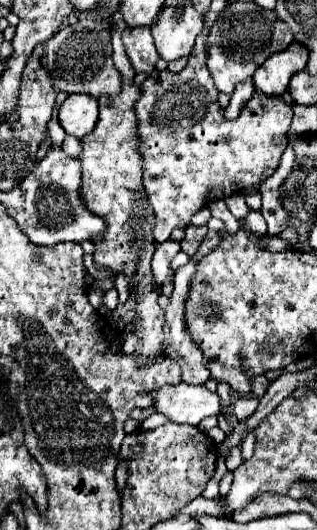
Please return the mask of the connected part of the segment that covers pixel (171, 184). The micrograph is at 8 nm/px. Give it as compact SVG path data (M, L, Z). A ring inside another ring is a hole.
M127 27L121 37L133 69L137 73L149 75L147 81L141 85L141 97L135 103L135 115L137 115L137 137L143 143L139 147L139 153L143 157L143 185L145 191L149 193L149 203L153 205L157 215L157 225L153 229L153 235L157 243L163 243L171 237L171 231L175 227L185 229L191 217L207 205L207 199L231 197L235 193L245 191L247 187L263 183L269 175L275 173L275 169L279 167L279 159L289 143L287 133L293 119L293 109L281 97L267 97L255 93L253 99L241 111L241 115L233 121L227 121L223 117L223 109L217 101L217 89L207 69L207 53L203 45L205 35L197 37L195 47L189 55L189 63L179 73L155 71L155 63L159 55L153 47L153 37L149 27L135 27L135 29Z

